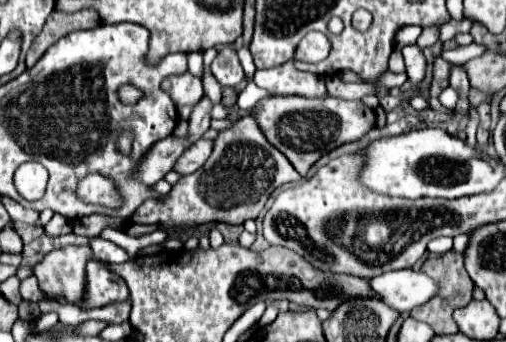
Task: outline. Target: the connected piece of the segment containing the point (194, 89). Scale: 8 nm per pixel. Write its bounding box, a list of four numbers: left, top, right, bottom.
[161,73,203,107]

